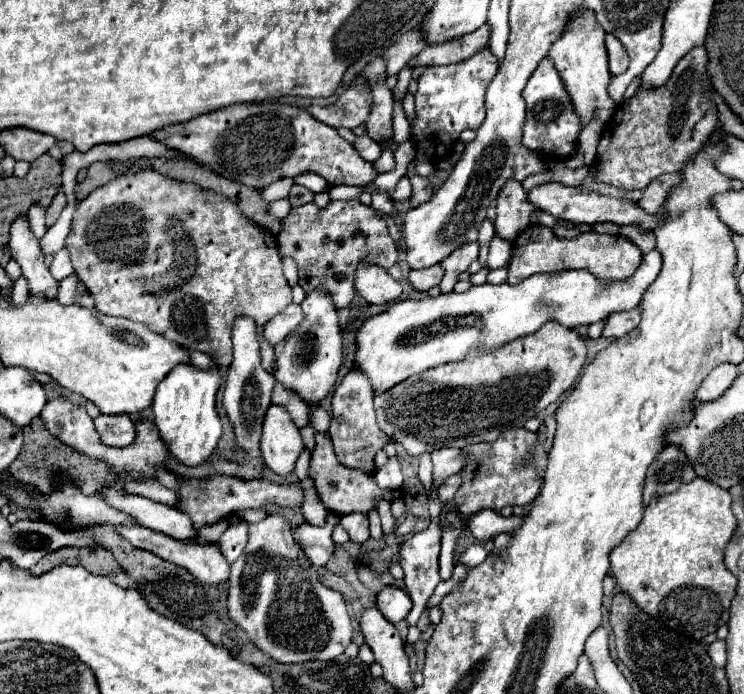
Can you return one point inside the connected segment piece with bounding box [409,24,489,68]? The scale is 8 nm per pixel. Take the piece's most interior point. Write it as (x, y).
(452, 51)

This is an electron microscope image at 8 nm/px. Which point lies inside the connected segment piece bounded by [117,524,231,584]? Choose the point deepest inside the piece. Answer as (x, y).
(202, 560)

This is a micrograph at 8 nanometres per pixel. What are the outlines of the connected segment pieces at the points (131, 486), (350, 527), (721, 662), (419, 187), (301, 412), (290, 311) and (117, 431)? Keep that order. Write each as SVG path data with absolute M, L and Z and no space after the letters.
M141 478L139 482L137 482L137 480L135 480L135 482L125 480L123 484L125 484L127 492L131 492L132 494L139 494L152 499L155 502L161 502L169 506L176 506L177 504L177 493L173 490L165 488L157 480Z
M351 514L351 516L341 516L339 524L347 530L349 538L353 542L367 542L369 540L369 522L367 522L367 516L361 516L361 514Z
M715 640L715 642L709 646L707 654L709 654L709 658L713 660L713 666L721 666L721 668L725 666L727 654L725 654L725 642L723 642L723 640Z
M409 162L407 166L407 178L413 186L413 194L411 194L411 206L419 206L423 202L427 202L431 198L431 182L425 180L425 178L419 178L417 172L415 172L415 162Z
M275 382L275 390L273 390L273 404L283 406L283 408L291 414L293 422L295 422L299 428L307 424L307 414L309 414L307 404L297 396L297 392L285 388L281 382Z
M289 304L281 314L277 314L273 320L269 320L263 328L263 338L275 346L277 340L285 340L285 336L289 332L293 332L293 328L297 328L297 324L301 324L303 320L303 310L297 304Z
M105 416L95 420L95 428L107 446L129 446L135 438L135 428L129 416Z

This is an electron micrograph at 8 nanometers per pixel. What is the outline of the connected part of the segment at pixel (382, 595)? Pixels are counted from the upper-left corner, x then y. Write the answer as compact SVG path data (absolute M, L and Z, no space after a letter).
M383 586L375 598L375 604L379 608L379 612L391 622L397 624L401 622L409 610L411 610L411 598L407 596L405 590L397 588L397 586Z

